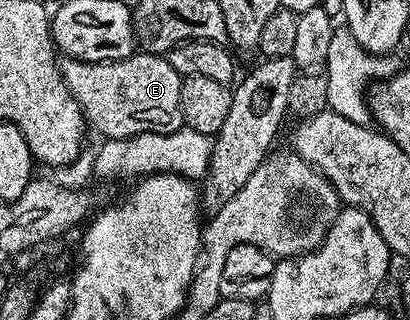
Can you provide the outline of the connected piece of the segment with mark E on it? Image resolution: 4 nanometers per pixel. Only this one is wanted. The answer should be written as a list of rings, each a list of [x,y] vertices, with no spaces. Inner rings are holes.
[[[135,53],[127,59],[111,63],[85,63],[79,59],[63,58],[60,63],[62,79],[74,100],[80,105],[87,124],[102,134],[103,140],[127,139],[140,133],[172,133],[179,131],[182,122],[183,76],[172,69],[169,58],[162,53]]]

